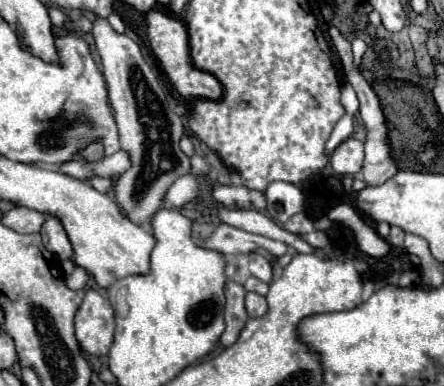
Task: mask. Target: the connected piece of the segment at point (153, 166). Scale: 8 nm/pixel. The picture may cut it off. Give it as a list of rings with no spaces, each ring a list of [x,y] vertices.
[[[96,17],[92,23],[92,37],[102,57],[102,73],[108,83],[110,105],[120,131],[120,147],[132,161],[130,169],[114,181],[114,197],[132,223],[144,225],[162,207],[170,185],[178,177],[190,173],[190,157],[180,149],[184,123],[168,107],[162,85],[144,61],[140,47],[128,35],[116,33],[104,17]]]

